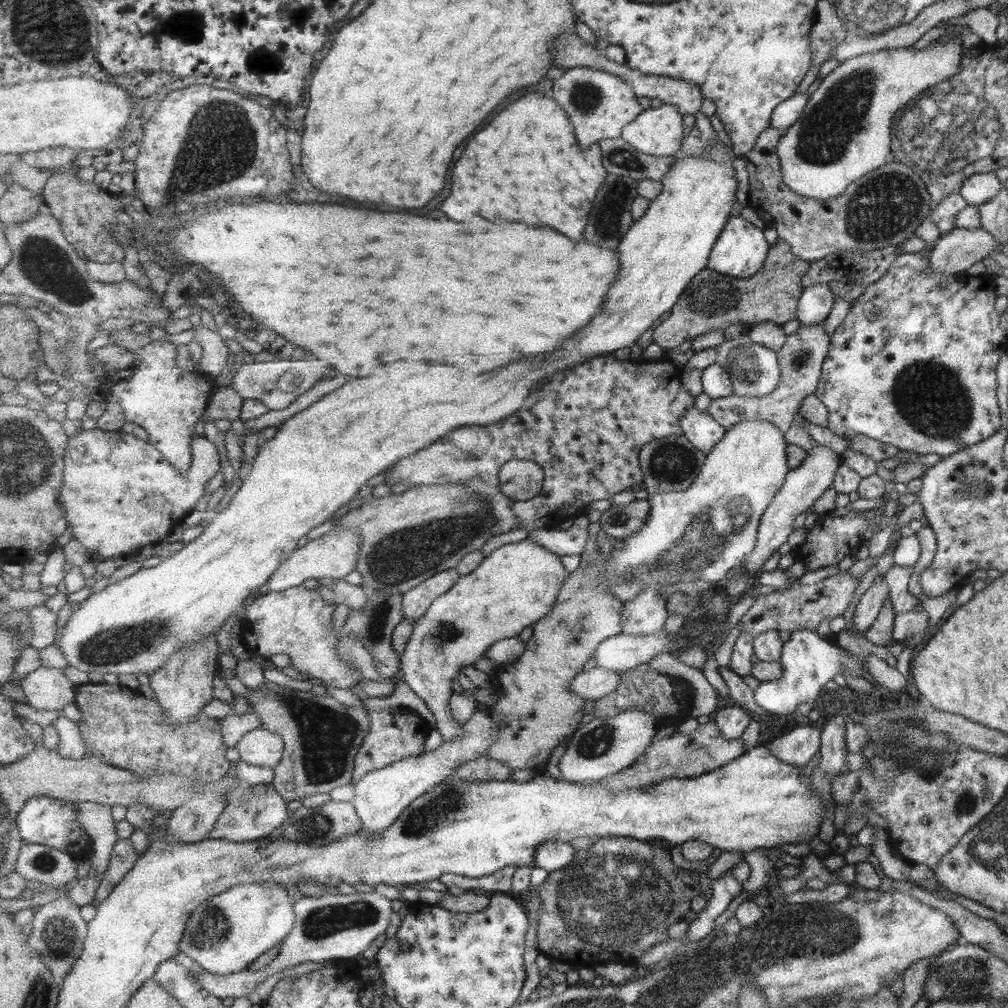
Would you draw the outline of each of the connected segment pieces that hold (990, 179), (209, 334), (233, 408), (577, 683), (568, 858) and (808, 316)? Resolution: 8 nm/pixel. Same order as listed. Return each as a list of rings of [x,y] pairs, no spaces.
[[[974,173],[963,182],[959,193],[968,205],[978,205],[992,200],[1000,189],[1002,183],[995,173]]]
[[[200,326],[196,329],[196,342],[205,348],[204,358],[201,360],[200,370],[209,374],[212,379],[218,378],[230,364],[231,348],[226,339],[218,331]]]
[[[234,384],[221,388],[210,402],[207,414],[203,418],[204,423],[218,419],[241,419],[246,399]]]
[[[596,666],[587,672],[582,671],[570,683],[570,690],[584,701],[600,702],[618,690],[622,675],[624,672],[620,670],[608,670],[608,668]]]
[[[550,840],[550,842],[544,842],[538,848],[538,856],[536,856],[534,866],[558,871],[562,870],[562,868],[568,868],[570,864],[574,864],[576,856],[578,856],[578,850],[569,842]]]
[[[826,282],[804,286],[797,304],[796,320],[801,326],[812,326],[825,322],[835,303]]]

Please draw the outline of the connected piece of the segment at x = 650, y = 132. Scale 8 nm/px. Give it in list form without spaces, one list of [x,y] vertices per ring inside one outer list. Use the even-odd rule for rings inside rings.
[[[674,104],[645,109],[625,129],[623,137],[646,154],[652,156],[682,155],[686,138],[684,115]]]

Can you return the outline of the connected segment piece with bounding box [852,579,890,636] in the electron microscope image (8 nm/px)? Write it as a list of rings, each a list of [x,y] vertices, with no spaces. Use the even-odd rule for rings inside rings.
[[[883,579],[880,583],[873,583],[866,589],[866,592],[860,597],[856,611],[854,611],[854,621],[852,628],[865,636],[870,624],[878,616],[878,612],[882,608],[884,601],[888,599],[888,584]]]

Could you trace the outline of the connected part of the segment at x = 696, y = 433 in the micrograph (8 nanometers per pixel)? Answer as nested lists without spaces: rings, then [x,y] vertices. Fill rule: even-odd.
[[[692,407],[686,411],[682,419],[684,435],[694,444],[695,448],[708,454],[727,432],[707,411]]]

